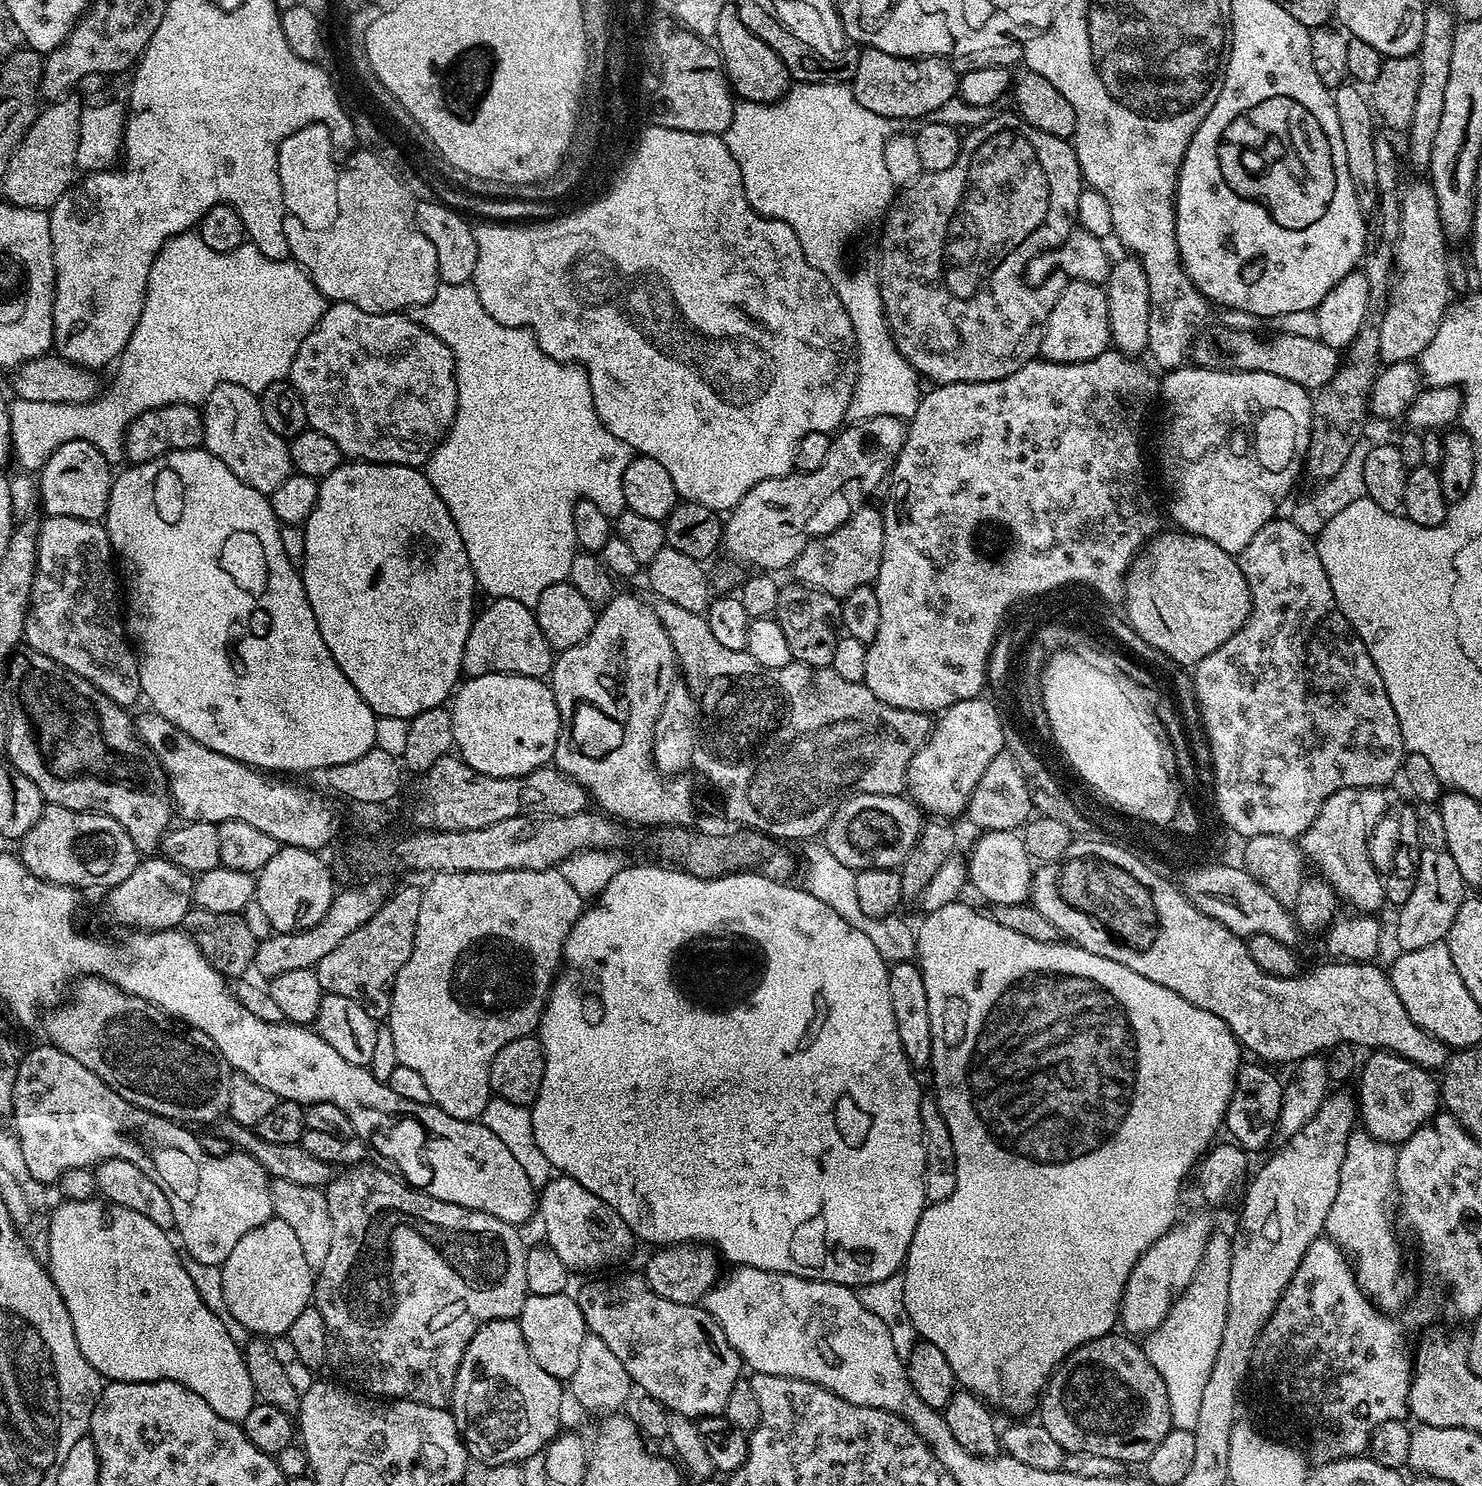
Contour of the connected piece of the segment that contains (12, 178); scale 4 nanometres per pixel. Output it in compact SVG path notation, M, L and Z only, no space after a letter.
M79 91L65 93L59 100L53 101L37 113L36 120L31 124L30 130L23 136L22 142L16 147L11 156L10 166L2 178L4 184L5 199L14 205L23 208L38 208L41 210L51 209L58 197L68 191L73 185L74 172L77 171L77 149L79 147L79 136L81 132L81 114L86 102L78 94Z

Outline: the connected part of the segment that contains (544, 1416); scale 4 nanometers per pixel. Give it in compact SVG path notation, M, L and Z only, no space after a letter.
M519 1319L491 1320L483 1324L474 1338L470 1338L466 1354L462 1354L450 1405L469 1457L475 1463L477 1460L483 1466L491 1466L520 1464L531 1456L541 1455L561 1431L560 1411L564 1408L566 1392L560 1388L563 1388L561 1381L546 1374L546 1370L534 1362L534 1354L530 1354L530 1346L526 1346L526 1338L522 1338Z

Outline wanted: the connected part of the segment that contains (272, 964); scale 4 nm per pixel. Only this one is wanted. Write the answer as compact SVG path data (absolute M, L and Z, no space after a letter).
M368 884L365 888L344 888L341 892L339 889L333 895L330 910L324 915L322 922L310 926L304 932L277 932L269 936L267 940L259 941L256 946L255 971L260 971L264 978L271 978L278 974L286 974L290 970L315 969L316 964L322 962L322 958L326 958L326 954L330 954L330 950L334 950L334 946L338 946L338 942L350 938L350 934L354 934L354 930L358 930L362 926L366 926L366 922L370 922L370 918L374 918L374 914L378 914L378 910L384 905L385 899L386 891L384 892L384 888L380 884Z

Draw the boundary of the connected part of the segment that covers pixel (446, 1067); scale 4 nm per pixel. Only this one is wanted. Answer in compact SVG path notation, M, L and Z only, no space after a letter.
M547 868L546 870L502 870L501 872L463 872L462 874L442 874L438 872L429 880L432 881L426 886L423 885L420 893L422 906L418 906L418 930L414 930L414 950L410 954L406 966L402 966L402 970L398 970L396 980L392 984L392 1001L386 1017L386 1026L390 1030L390 1034L394 1034L394 1054L398 1054L398 1064L410 1066L410 1070L415 1070L426 1081L426 1090L430 1090L432 1103L441 1108L446 1114L450 1114L450 1118L479 1121L484 1115L489 1100L493 1099L492 1087L490 1086L490 1062L494 1062L494 1054L498 1054L498 1050L502 1050L502 1046L506 1046L506 1042L514 1042L514 1038L533 1035L539 1029L544 1004L552 993L552 985L556 983L556 977L562 968L564 943L574 926L574 922L578 922L578 918L584 913L586 900L585 897L578 894L578 890L574 890L574 886L570 886L570 882L566 882L566 878L562 878L562 874L555 868Z

